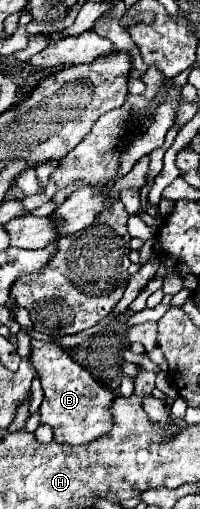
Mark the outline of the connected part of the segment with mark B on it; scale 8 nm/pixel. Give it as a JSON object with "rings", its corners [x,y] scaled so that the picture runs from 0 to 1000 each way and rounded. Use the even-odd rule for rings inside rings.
{"rings":[[[180,670],[150,697],[220,764],[220,788],[200,796],[200,831],[230,831],[270,843],[270,866],[400,874],[470,866],[560,843],[560,788],[580,784],[570,768],[500,752],[430,721],[370,709],[330,686],[260,670]]]}

